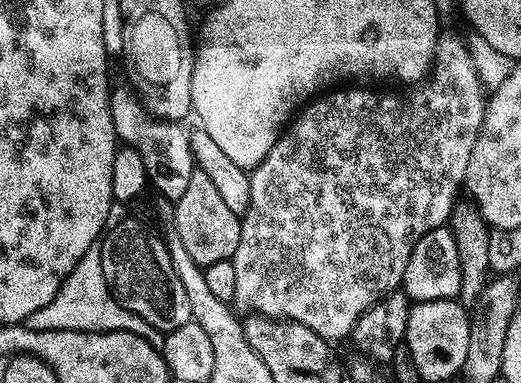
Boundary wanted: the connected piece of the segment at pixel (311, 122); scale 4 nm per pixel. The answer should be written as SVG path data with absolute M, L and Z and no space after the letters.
M448 31L441 32L436 39L436 54L432 57L428 75L419 83L405 88L408 89L405 93L375 93L372 89L348 88L352 87L336 87L309 100L293 116L274 147L270 147L266 159L262 159L262 163L251 170L250 207L241 220L238 251L234 251L232 256L234 276L238 283L236 301L239 304L249 305L249 310L264 313L268 317L302 323L328 341L335 341L338 337L347 338L366 310L377 305L384 294L399 290L404 280L406 263L410 263L410 255L418 239L422 239L422 235L431 229L441 228L451 218L458 201L456 192L461 192L466 166L470 163L470 151L474 151L474 143L478 143L478 133L482 131L484 112L488 107L486 88L479 79L469 42Z

